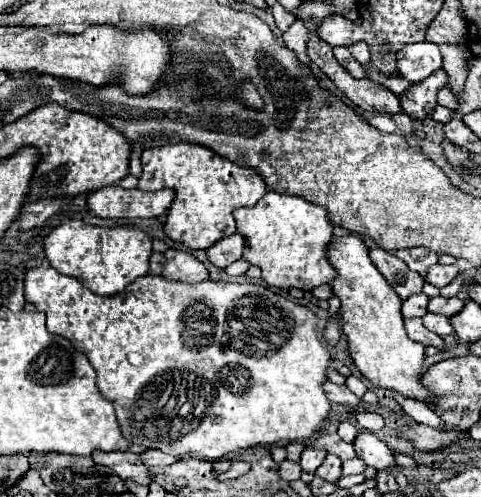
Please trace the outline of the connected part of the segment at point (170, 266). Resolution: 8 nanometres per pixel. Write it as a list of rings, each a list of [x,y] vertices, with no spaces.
[[[166,250],[166,264],[164,264],[164,272],[162,276],[168,280],[182,280],[182,282],[202,282],[206,278],[210,278],[210,272],[206,270],[206,266],[192,256],[186,250]]]

